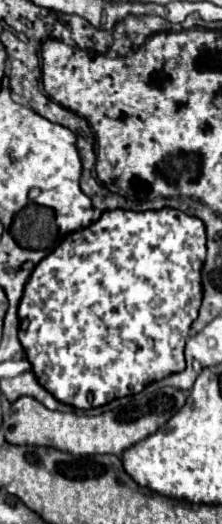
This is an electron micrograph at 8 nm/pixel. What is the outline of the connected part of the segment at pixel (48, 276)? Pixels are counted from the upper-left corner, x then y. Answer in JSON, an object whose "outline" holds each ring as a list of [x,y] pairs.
{"outline":[[[114,209],[106,211],[98,221],[88,225],[86,229],[74,231],[68,235],[56,251],[52,251],[48,257],[44,257],[36,269],[30,275],[30,281],[24,287],[24,295],[18,307],[20,317],[20,343],[26,351],[28,361],[32,363],[32,369],[40,381],[40,385],[50,391],[58,401],[68,403],[76,409],[92,409],[100,407],[104,403],[110,403],[112,399],[120,399],[126,395],[140,393],[146,385],[160,381],[168,375],[184,371],[184,343],[188,339],[188,331],[192,321],[198,317],[198,309],[204,297],[202,287],[202,267],[206,261],[206,227],[198,217],[190,217],[176,209],[160,209],[160,211],[124,211]]]}

